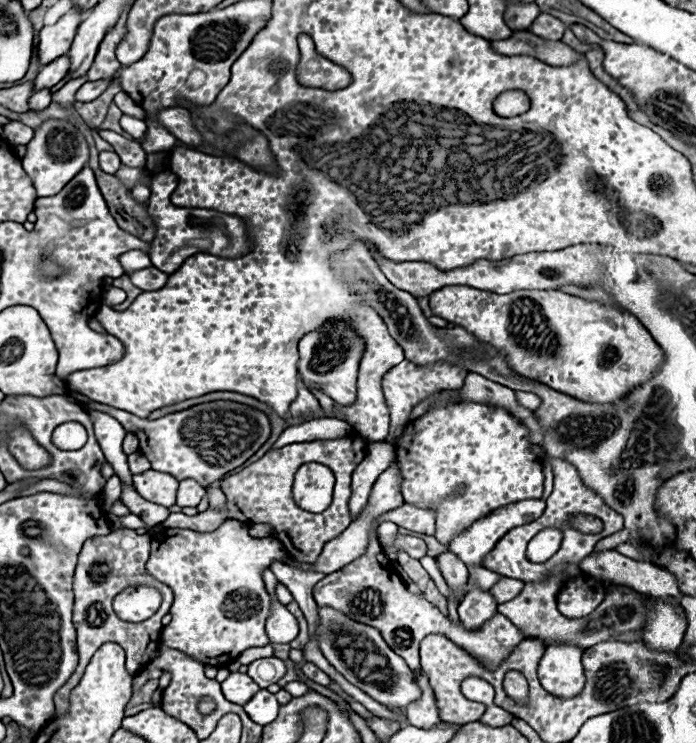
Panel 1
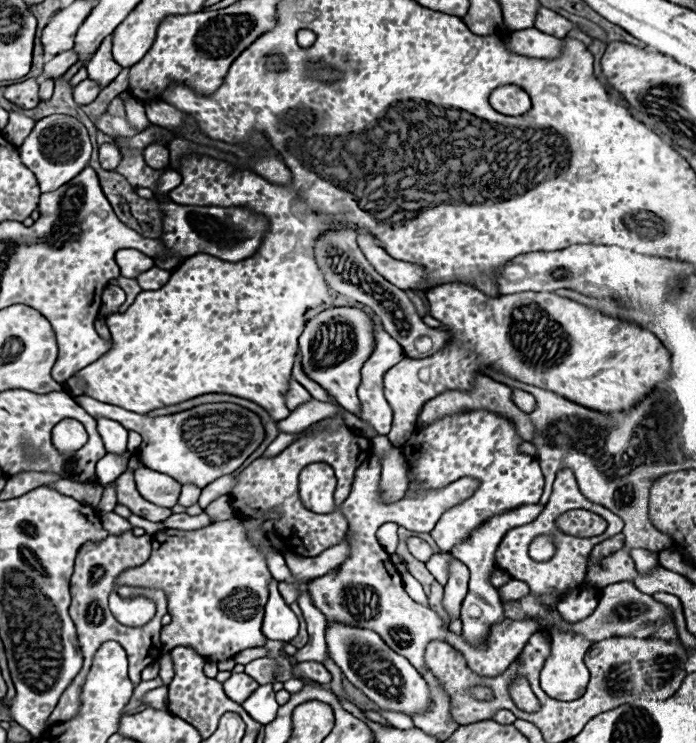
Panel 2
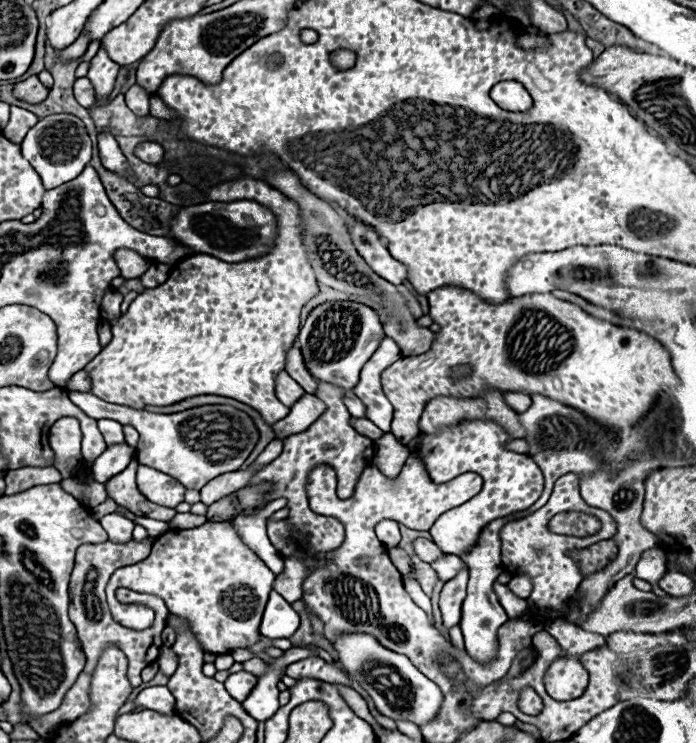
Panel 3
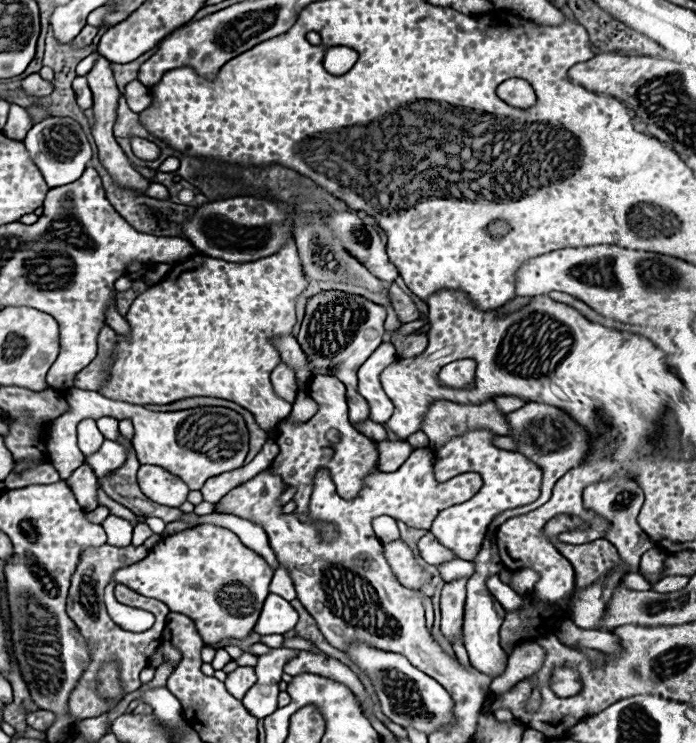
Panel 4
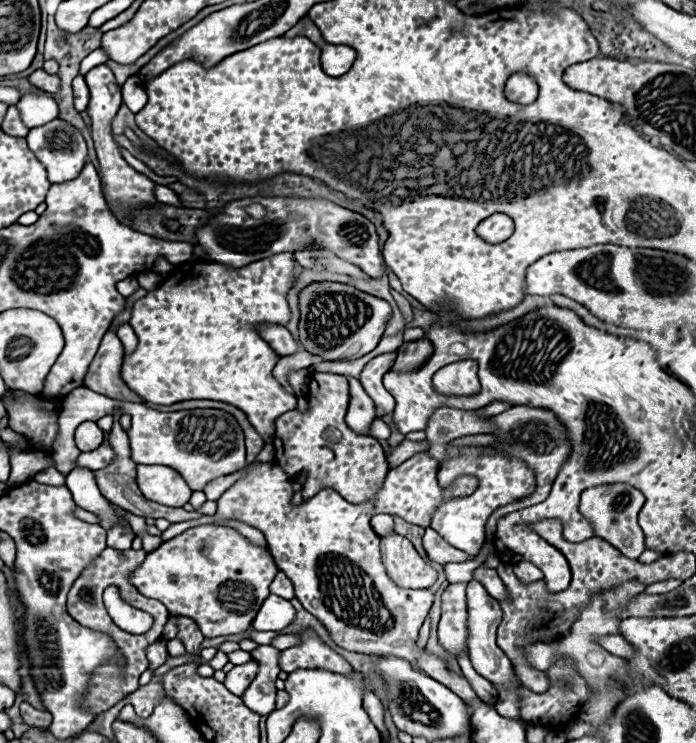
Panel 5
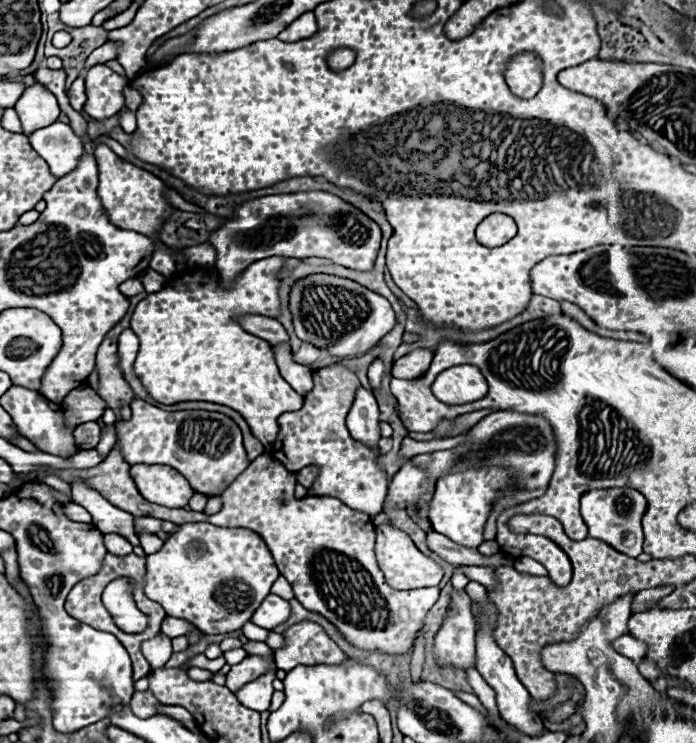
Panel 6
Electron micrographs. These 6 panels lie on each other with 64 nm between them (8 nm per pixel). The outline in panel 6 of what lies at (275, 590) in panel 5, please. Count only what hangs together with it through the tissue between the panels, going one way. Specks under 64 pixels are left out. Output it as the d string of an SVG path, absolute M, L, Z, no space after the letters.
M278 576L278 580L272 584L272 592L278 594L278 596L282 596L282 598L286 598L286 600L294 598L292 586L290 586L290 582L288 582L284 576Z

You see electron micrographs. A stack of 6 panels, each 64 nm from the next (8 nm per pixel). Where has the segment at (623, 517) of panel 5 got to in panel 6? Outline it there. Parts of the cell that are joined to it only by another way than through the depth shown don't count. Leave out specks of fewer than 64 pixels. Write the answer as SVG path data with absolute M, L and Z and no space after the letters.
M606 488L606 490L590 490L582 498L582 518L590 528L590 538L604 540L610 544L614 550L628 554L628 556L638 556L642 554L642 514L646 510L646 500L640 492L632 488Z

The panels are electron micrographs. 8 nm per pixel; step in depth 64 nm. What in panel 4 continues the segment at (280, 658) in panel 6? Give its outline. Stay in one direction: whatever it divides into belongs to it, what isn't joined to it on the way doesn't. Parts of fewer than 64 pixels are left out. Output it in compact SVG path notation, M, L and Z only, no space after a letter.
M302 650L296 658L292 658L286 668L284 668L286 674L290 676L298 676L298 674L318 674L318 676L324 676L324 678L332 678L336 682L342 682L346 684L354 694L358 694L360 700L363 701L368 714L375 718L374 705L375 703L360 684L358 676L348 668L344 666L342 662L330 658L330 656L324 656L324 654L314 654L314 652L308 652L308 650Z

